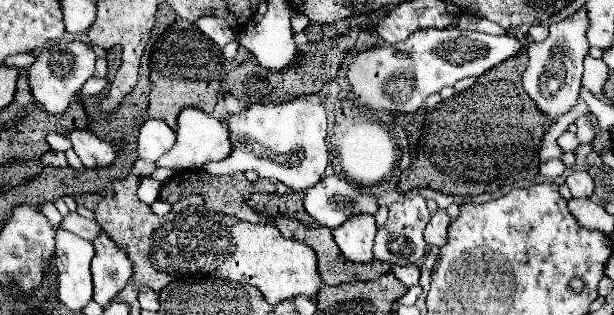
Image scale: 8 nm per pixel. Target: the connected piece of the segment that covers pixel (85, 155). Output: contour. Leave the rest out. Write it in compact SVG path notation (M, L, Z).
M69 130L67 138L85 168L107 166L115 160L115 150L111 148L111 144L97 138L91 130Z

